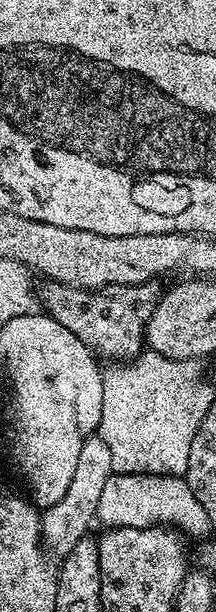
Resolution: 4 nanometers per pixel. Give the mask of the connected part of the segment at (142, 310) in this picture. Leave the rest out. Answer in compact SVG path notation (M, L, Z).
M45 280L42 285L40 307L52 320L59 322L59 326L67 326L94 356L105 362L128 362L141 355L146 347L145 327L163 292L160 283L112 284L92 290L68 288L54 280Z

